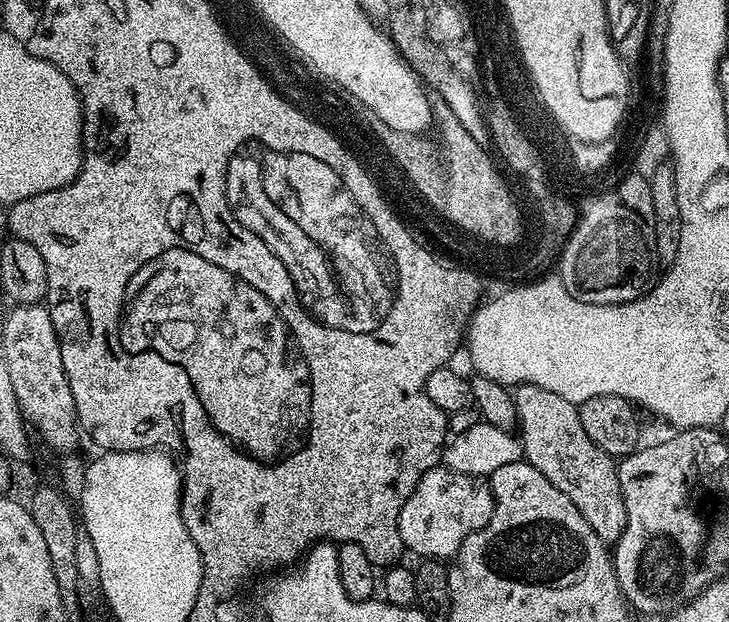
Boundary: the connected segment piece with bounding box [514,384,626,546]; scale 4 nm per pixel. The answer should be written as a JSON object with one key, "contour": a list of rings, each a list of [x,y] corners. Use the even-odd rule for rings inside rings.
{"contour":[[[521,384],[515,389],[514,399],[523,459],[546,474],[546,478],[578,506],[582,518],[590,522],[590,530],[598,534],[601,542],[606,546],[615,545],[626,526],[626,504],[622,502],[617,461],[590,442],[586,430],[582,430],[579,407],[566,402],[566,398],[558,398],[558,394],[542,390],[542,386]]]}

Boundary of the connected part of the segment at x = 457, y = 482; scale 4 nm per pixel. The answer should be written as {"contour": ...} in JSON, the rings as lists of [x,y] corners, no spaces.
{"contour":[[[443,466],[431,468],[429,472],[422,474],[418,486],[414,486],[414,494],[406,498],[406,506],[402,506],[402,514],[398,517],[398,530],[402,534],[404,547],[409,553],[413,552],[416,558],[455,557],[462,542],[490,522],[495,505],[492,485],[487,479],[458,474]]]}

